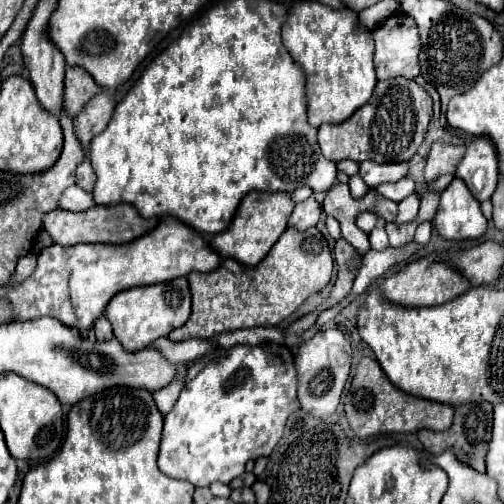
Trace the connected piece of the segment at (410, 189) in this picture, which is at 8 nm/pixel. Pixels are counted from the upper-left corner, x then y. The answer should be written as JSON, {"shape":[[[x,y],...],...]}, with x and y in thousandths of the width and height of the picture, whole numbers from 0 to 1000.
{"shape":[[[796,353],[788,361],[772,361],[772,365],[756,365],[756,373],[748,373],[748,381],[764,393],[794,401],[812,385],[823,381],[823,361],[815,353]]]}

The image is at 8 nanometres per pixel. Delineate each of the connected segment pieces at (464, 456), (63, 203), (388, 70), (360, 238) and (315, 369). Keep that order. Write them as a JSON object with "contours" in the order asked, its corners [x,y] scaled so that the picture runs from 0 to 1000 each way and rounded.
{"contours":[[[[970,798],[919,802],[903,810],[903,833],[891,853],[883,857],[831,853],[831,873],[847,897],[875,901],[875,889],[891,889],[915,917],[938,925],[946,937],[962,937],[962,897],[974,869],[974,841],[978,841],[978,806]]],[[[137,369],[117,393],[117,413],[137,417],[137,421],[165,421],[165,417],[181,413],[185,405],[188,405],[185,385],[161,377],[157,369]]],[[[800,24],[772,32],[740,60],[744,79],[744,143],[752,159],[800,151],[808,159],[831,147],[831,67],[827,48]]],[[[665,365],[641,397],[641,417],[677,440],[681,472],[688,480],[696,480],[700,492],[708,492],[720,504],[732,500],[732,468],[704,448],[704,433],[708,433],[708,425],[716,425],[724,417],[740,421],[740,409],[744,409],[740,377],[732,377],[732,389],[704,397],[704,393],[696,393],[688,365]]],[[[637,651],[613,679],[605,679],[593,690],[593,702],[585,706],[585,730],[589,730],[589,758],[593,758],[589,790],[597,798],[601,817],[625,829],[653,825],[665,817],[681,766],[692,746],[696,702],[700,702],[696,683],[673,651]]]]}

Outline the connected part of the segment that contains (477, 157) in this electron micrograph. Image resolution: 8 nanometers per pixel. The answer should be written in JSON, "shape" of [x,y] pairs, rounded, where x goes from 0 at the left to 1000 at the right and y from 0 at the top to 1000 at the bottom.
{"shape":[[[942,274],[927,286],[927,302],[907,325],[903,349],[927,361],[927,373],[950,401],[974,393],[990,357],[990,341],[986,306],[970,274]]]}

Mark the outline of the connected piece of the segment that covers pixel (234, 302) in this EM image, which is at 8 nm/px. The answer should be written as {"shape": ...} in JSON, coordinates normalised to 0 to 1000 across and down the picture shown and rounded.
{"shape":[[[629,452],[589,460],[565,456],[534,508],[510,532],[482,532],[458,512],[446,512],[423,540],[379,540],[375,567],[383,587],[383,619],[367,647],[343,655],[335,675],[359,679],[375,671],[419,671],[438,659],[462,659],[502,647],[554,647],[569,635],[617,583],[641,575],[661,540],[661,508]]]}

